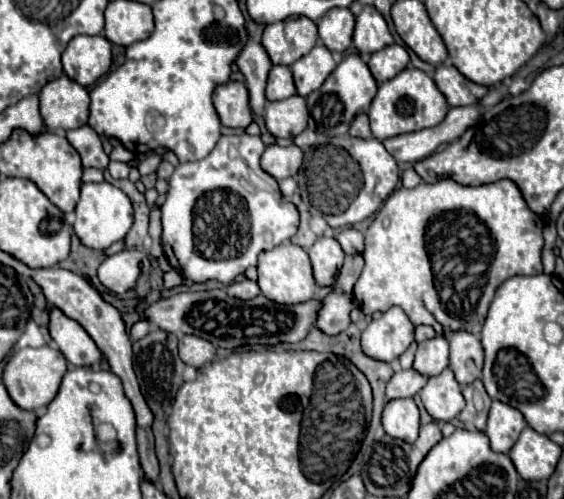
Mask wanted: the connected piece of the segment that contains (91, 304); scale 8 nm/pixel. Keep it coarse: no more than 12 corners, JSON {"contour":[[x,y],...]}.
{"contour":[[72,271],[30,275],[96,341],[136,413],[144,479],[156,483],[152,411],[118,309]]}

